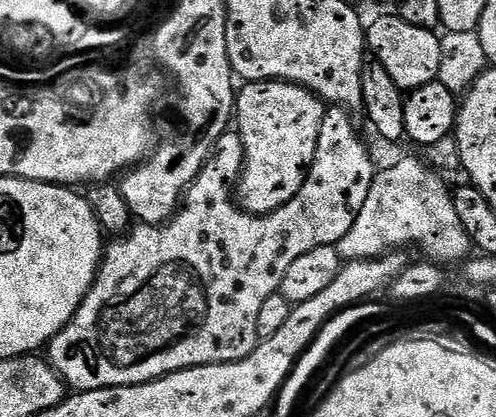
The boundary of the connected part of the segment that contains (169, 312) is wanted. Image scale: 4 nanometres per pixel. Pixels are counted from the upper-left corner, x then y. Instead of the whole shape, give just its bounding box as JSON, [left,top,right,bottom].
[48,106,376,392]

